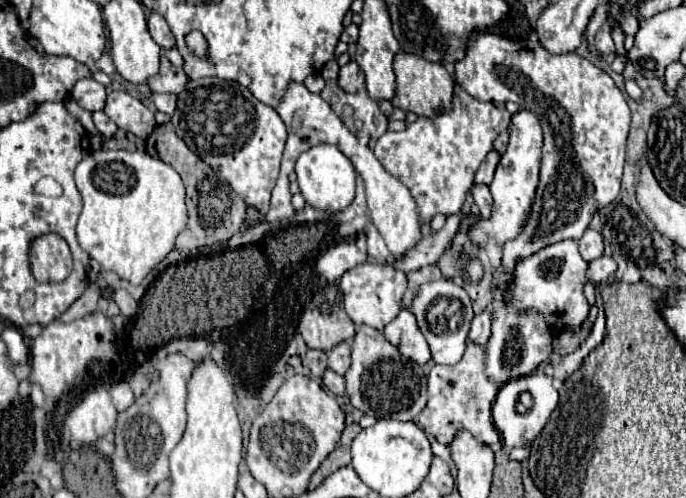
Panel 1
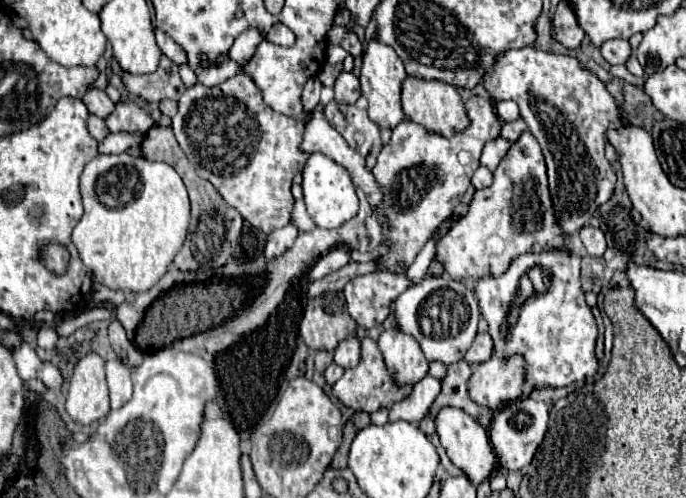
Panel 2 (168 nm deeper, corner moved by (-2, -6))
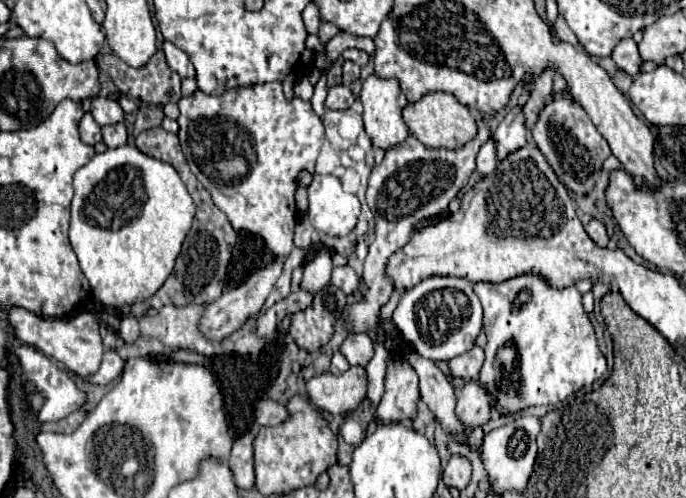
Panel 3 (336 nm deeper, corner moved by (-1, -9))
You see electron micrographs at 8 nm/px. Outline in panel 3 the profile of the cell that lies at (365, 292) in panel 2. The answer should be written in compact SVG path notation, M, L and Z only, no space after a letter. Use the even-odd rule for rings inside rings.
M343 266L343 268L335 268L333 270L333 278L331 284L339 290L343 290L345 294L355 294L357 290L361 290L361 278L353 272L353 268Z

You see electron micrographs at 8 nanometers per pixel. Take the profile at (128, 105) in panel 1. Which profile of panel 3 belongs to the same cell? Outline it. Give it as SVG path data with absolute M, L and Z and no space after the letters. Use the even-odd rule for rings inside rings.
M123 122L119 124L109 124L109 126L103 126L103 142L109 146L109 148L117 148L121 144L127 144L127 128Z

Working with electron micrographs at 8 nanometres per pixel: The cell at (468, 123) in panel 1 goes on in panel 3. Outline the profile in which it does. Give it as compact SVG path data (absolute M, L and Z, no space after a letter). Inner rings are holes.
M485 118L477 120L477 128L477 136L455 150L427 148L415 136L407 136L401 144L391 146L383 162L371 170L367 186L367 204L375 216L377 238L369 246L369 254L365 258L363 298L361 302L353 304L349 314L349 324L353 332L369 332L379 322L379 308L389 300L393 292L393 282L385 272L389 258L411 240L415 226L421 220L429 220L443 214L449 202L469 182L469 176L475 170L475 156L479 148L491 138L491 130Z

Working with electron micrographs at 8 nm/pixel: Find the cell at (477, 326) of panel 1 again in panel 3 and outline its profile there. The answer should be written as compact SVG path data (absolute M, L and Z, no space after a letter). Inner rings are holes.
M473 346L469 352L449 360L449 368L451 368L451 376L459 376L463 380L471 380L477 378L483 366L483 348Z

